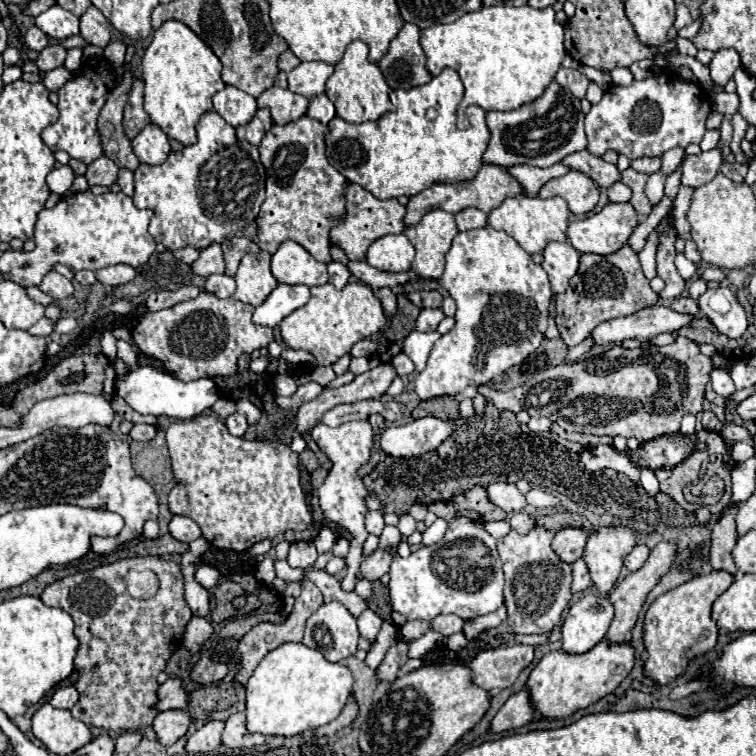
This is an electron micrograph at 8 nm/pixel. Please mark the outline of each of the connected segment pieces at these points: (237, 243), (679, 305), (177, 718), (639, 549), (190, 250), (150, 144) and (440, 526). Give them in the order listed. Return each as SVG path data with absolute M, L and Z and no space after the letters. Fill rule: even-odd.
M232 237L222 243L222 251L224 251L224 261L226 261L226 275L234 277L242 255L250 253L250 251L256 253L258 245L248 237Z
M678 297L674 299L674 303L670 305L674 311L678 313L686 313L686 315L702 315L700 307L698 307L698 301L696 299L690 299L690 297Z
M170 709L170 711L160 711L154 719L154 731L158 735L158 741L162 745L172 745L176 743L182 735L186 735L188 727L192 723L192 717L184 709Z
M638 543L638 545L628 553L628 557L624 559L624 565L628 567L628 571L638 571L638 569L646 563L648 553L650 553L650 549L648 549L644 543Z
M182 247L182 249L176 249L176 251L172 251L174 253L174 257L178 259L178 261L184 261L184 263L194 263L196 261L196 257L200 255L200 251L198 249L194 249L194 247Z
M150 123L132 139L132 147L140 163L160 165L170 153L170 139L158 125Z
M436 519L430 527L426 527L426 531L422 533L424 535L424 545L434 545L434 543L438 543L442 537L444 537L444 531L446 531L446 527L448 527L448 523L444 521L444 519Z

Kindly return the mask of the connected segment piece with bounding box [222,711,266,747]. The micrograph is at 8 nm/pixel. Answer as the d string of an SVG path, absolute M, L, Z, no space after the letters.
M236 711L234 715L228 717L226 729L222 733L222 743L228 747L254 747L264 743L264 735L260 733L250 733L246 729L246 713Z

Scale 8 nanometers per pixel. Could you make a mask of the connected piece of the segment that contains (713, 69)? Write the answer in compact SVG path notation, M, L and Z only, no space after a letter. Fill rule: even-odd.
M720 49L710 63L710 77L716 85L724 87L740 65L740 55L734 49Z

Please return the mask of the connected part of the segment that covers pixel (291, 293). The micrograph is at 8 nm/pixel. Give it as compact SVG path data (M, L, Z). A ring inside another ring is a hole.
M280 283L266 297L266 301L256 307L254 323L276 327L276 325L280 325L280 321L288 313L292 313L298 307L306 305L308 299L310 299L310 289L306 285L286 285L286 283Z

